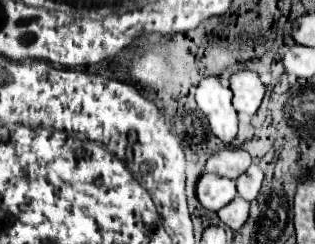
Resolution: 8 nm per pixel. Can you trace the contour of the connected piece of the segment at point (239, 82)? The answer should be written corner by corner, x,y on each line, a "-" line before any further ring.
249,70
235,72
231,76
231,90
233,90
233,106
241,120
249,120
261,106
265,96
265,86
261,84
259,76

